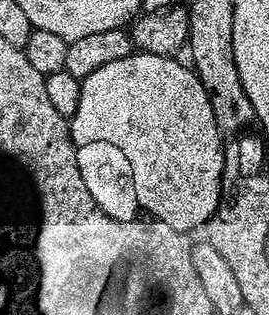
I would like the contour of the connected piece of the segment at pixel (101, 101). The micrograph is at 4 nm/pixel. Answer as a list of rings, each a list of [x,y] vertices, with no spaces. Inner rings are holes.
[[[131,52],[128,57],[115,59],[115,63],[107,63],[107,67],[99,67],[91,75],[87,75],[81,82],[81,94],[79,95],[79,107],[75,115],[69,121],[69,136],[73,141],[113,141],[113,145],[121,145],[125,153],[129,153],[129,161],[133,161],[133,177],[137,177],[137,197],[153,209],[154,222],[160,223],[166,229],[174,229],[176,233],[192,234],[192,229],[200,230],[213,216],[221,202],[221,176],[223,175],[223,147],[221,136],[215,123],[215,115],[211,111],[211,99],[203,87],[203,83],[193,72],[188,64],[180,65],[180,60],[171,57],[160,57],[150,53]]]

